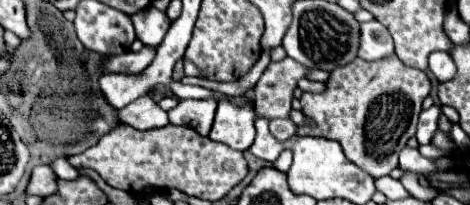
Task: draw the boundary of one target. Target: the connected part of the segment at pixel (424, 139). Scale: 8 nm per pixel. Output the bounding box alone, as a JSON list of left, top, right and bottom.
[416,106,440,144]

